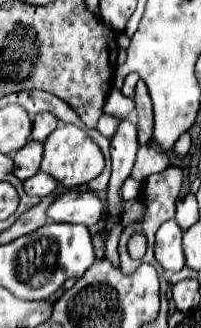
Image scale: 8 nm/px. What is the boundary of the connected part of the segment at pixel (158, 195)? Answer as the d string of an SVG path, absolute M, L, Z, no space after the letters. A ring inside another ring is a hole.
M167 167L165 171L155 173L155 175L145 179L143 189L141 189L141 197L143 197L143 201L147 201L147 217L139 225L125 227L125 231L121 235L121 241L119 241L119 255L121 255L121 271L123 273L133 273L141 263L151 263L153 267L159 269L159 263L153 257L153 239L155 239L155 231L159 229L159 225L175 217L175 201L177 201L179 191L181 191L181 181L183 181L183 171L179 167ZM133 233L143 233L147 237L147 251L145 251L145 255L141 259L131 259L129 251L127 251L127 243L129 243Z

